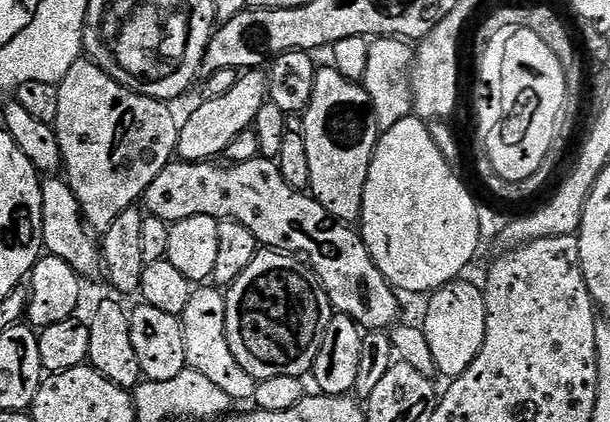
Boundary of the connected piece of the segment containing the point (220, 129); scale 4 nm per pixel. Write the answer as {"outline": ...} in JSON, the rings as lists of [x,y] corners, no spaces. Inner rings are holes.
{"outline":[[[246,70],[239,75],[236,86],[220,98],[203,99],[202,105],[178,129],[178,151],[181,159],[210,162],[221,157],[236,134],[247,131],[255,123],[257,112],[268,103],[268,76],[262,70]]]}

